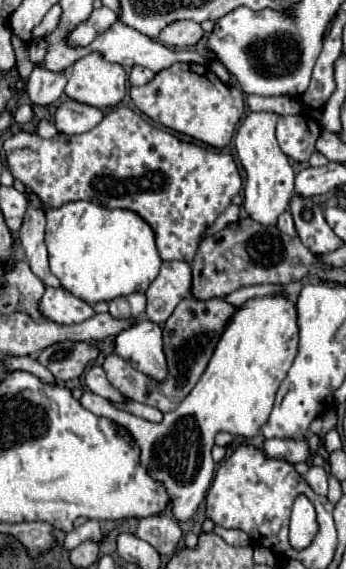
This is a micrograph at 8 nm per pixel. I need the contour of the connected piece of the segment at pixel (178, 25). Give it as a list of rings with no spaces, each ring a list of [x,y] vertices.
[[[175,21],[161,31],[159,41],[171,47],[193,47],[201,37],[203,37],[203,29],[199,23]]]

